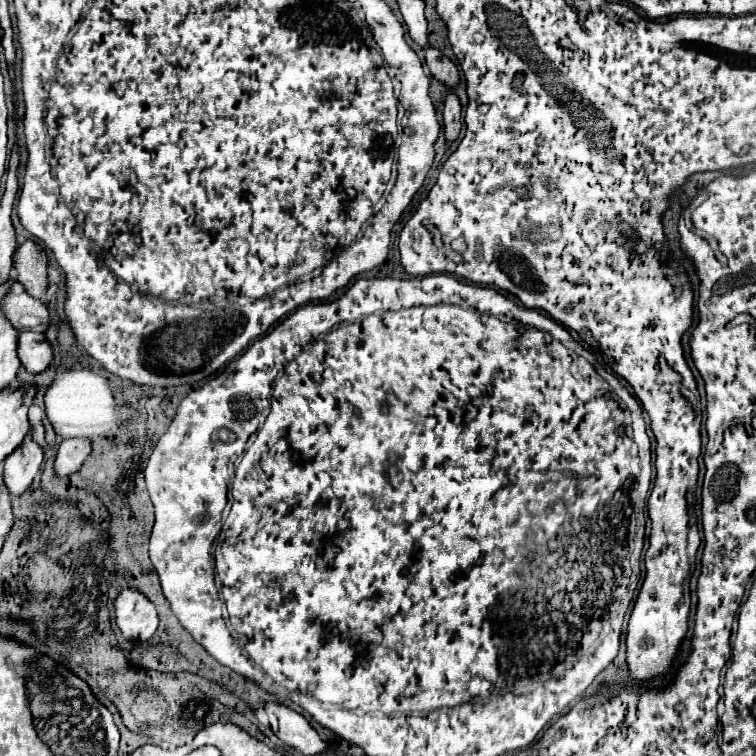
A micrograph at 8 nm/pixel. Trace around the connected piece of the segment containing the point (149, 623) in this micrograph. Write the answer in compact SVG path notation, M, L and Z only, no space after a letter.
M124 589L114 601L114 607L116 607L118 629L128 639L148 641L144 637L154 635L158 627L158 615L154 603L146 595L142 595L136 589Z

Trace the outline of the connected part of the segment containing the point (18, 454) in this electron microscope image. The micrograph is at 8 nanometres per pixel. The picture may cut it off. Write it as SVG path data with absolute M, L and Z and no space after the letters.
M32 439L18 445L4 461L4 481L12 495L22 495L40 471L44 453Z

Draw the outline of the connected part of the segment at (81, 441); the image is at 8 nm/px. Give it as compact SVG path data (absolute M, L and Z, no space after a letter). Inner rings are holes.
M76 437L76 439L64 439L60 443L58 455L56 455L56 475L58 477L68 477L74 471L80 469L80 465L86 461L86 457L92 451L92 441L84 439L84 437Z

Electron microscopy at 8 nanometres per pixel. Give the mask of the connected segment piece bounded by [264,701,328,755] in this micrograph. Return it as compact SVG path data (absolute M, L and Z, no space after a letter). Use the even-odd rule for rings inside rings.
M274 701L264 703L264 709L270 717L270 727L276 737L296 747L302 755L316 755L328 749L328 743L320 739L320 735L312 729L302 713Z

